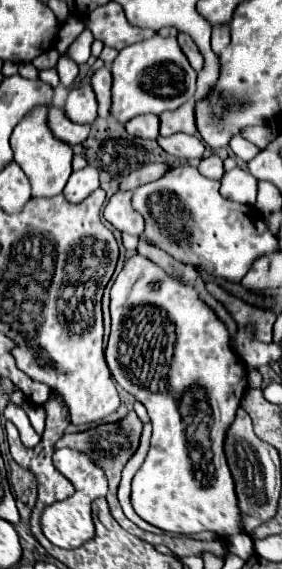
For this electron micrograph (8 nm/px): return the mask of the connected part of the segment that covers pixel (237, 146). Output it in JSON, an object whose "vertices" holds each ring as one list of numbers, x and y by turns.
{"vertices":[[237,135,237,137,233,137,231,141,229,141,229,147,233,149,233,153,237,155,237,157,241,157,243,161,249,161,251,157,255,157,261,149,257,147,257,145,251,145,251,143,247,143,241,135]]}

